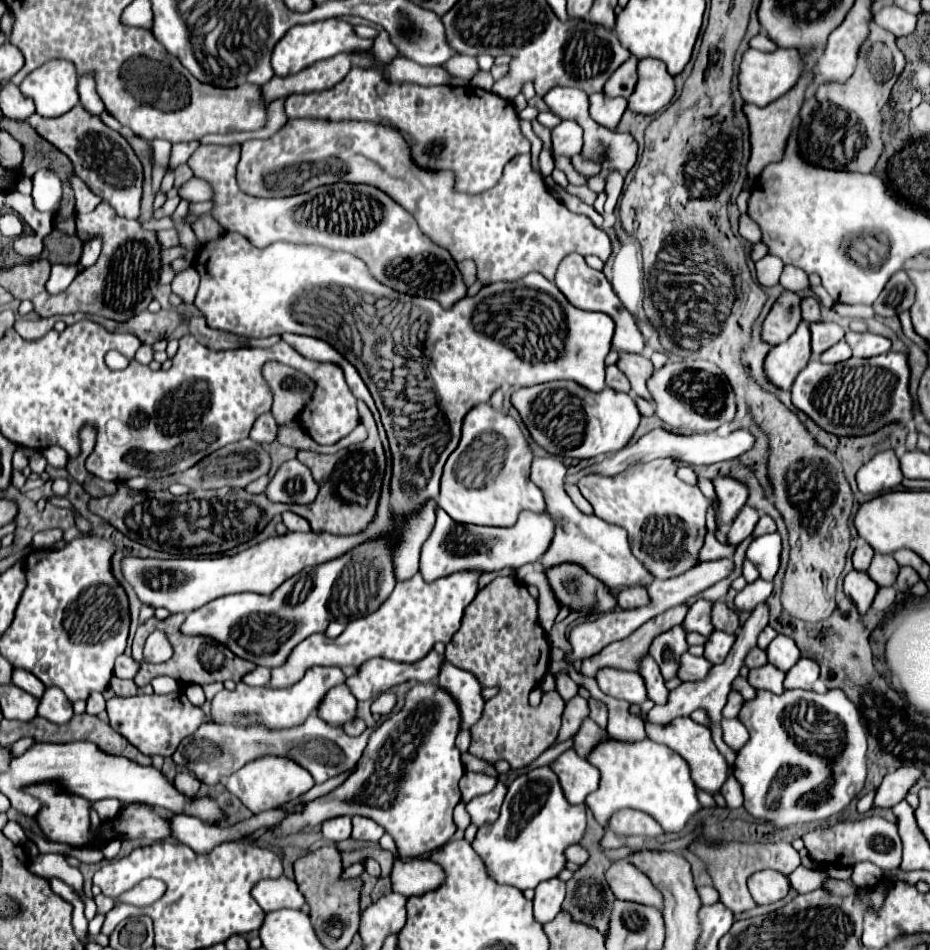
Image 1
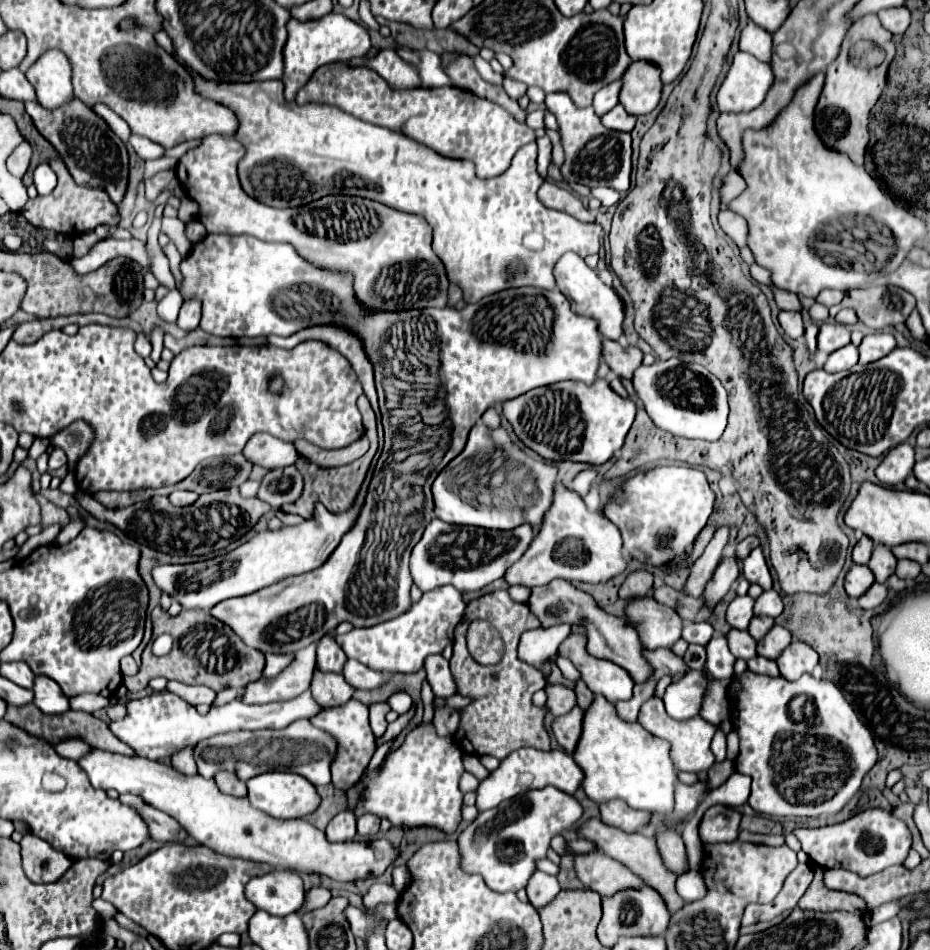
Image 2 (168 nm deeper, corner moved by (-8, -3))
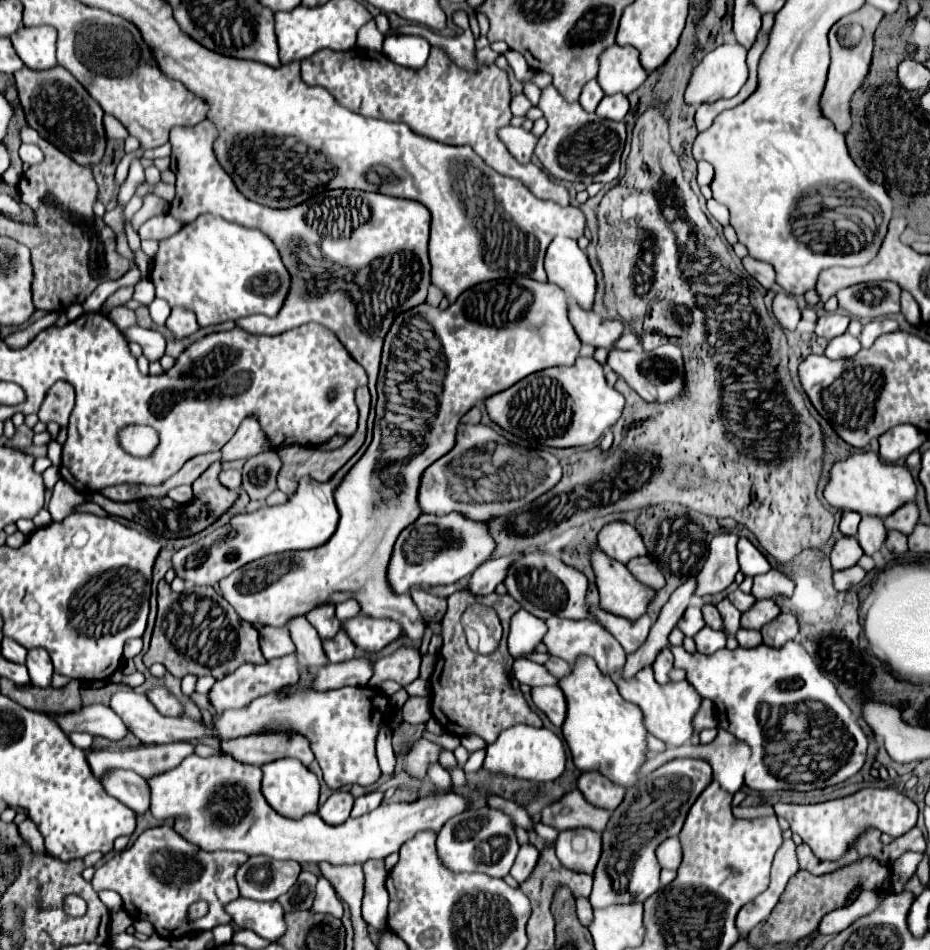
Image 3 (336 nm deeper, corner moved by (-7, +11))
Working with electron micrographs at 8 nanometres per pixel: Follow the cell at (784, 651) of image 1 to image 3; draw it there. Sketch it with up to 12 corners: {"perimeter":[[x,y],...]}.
{"perimeter":[[757,600],[741,614],[741,628],[761,630],[781,610],[773,600]]}

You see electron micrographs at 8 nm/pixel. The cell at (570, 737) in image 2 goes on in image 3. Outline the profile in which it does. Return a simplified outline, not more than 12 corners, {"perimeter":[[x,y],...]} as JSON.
{"perimeter":[[557,686],[531,688],[531,700],[555,726],[565,720]]}

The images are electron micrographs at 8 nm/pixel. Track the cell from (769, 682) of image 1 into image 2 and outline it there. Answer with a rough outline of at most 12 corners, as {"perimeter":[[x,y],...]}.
{"perimeter":[[756,656],[748,670],[762,676],[778,678],[780,670],[774,660]]}

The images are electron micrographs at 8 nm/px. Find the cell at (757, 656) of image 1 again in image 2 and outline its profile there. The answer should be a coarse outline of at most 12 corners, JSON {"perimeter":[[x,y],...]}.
{"perimeter":[[730,630],[730,650],[736,658],[758,656],[756,640],[744,630]]}

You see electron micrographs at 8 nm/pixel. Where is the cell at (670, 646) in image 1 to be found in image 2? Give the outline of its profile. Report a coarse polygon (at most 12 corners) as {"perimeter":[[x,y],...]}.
{"perimeter":[[652,598],[630,602],[626,616],[648,650],[670,650],[682,618]]}

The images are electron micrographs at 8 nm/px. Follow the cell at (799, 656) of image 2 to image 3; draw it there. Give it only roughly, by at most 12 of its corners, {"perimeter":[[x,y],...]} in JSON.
{"perimeter":[[779,614],[761,628],[763,644],[799,638],[793,614]]}

